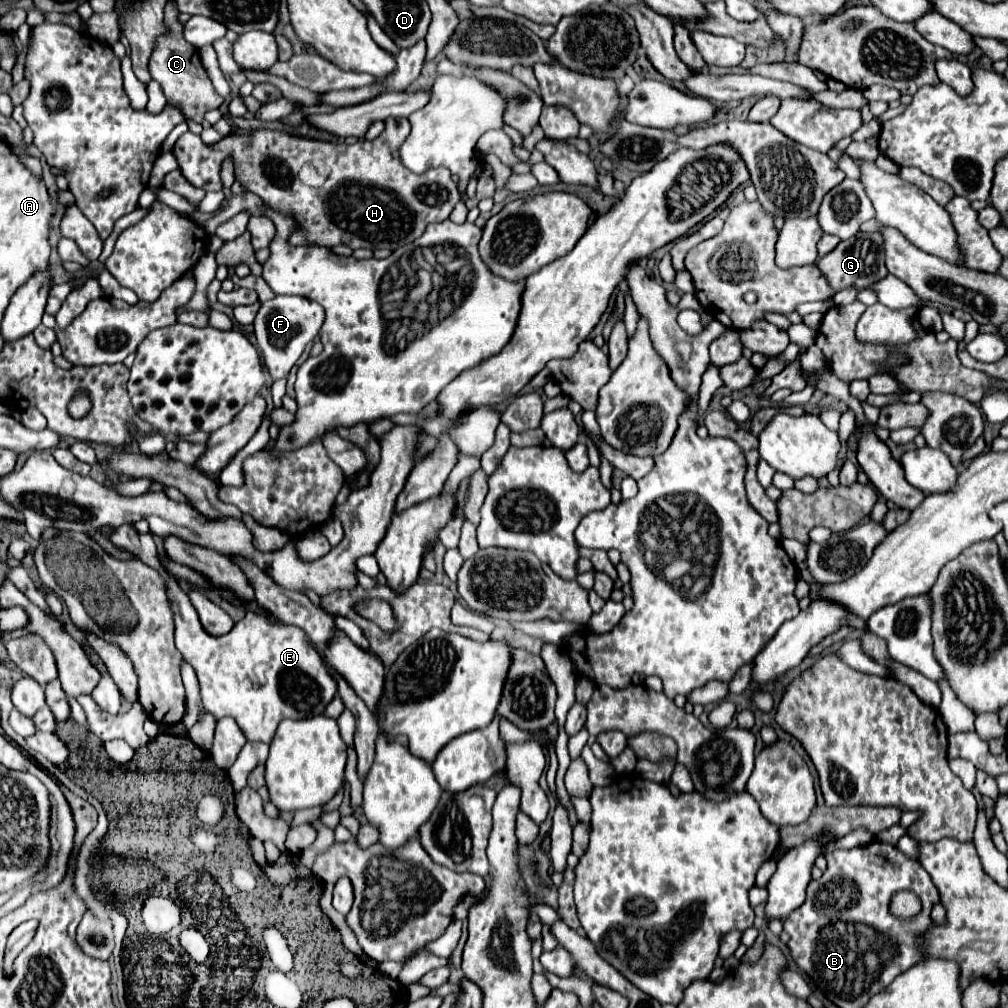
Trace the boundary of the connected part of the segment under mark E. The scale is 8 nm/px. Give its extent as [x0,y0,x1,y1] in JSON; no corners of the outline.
[109,523,337,745]

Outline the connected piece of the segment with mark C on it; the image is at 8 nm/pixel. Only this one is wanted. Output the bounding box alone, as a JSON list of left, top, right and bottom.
[149,5,223,123]

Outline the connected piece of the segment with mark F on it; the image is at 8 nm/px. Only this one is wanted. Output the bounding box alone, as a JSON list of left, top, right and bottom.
[255,295,325,381]

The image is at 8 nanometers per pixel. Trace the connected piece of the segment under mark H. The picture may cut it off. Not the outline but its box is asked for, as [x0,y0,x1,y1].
[175,121,459,249]

